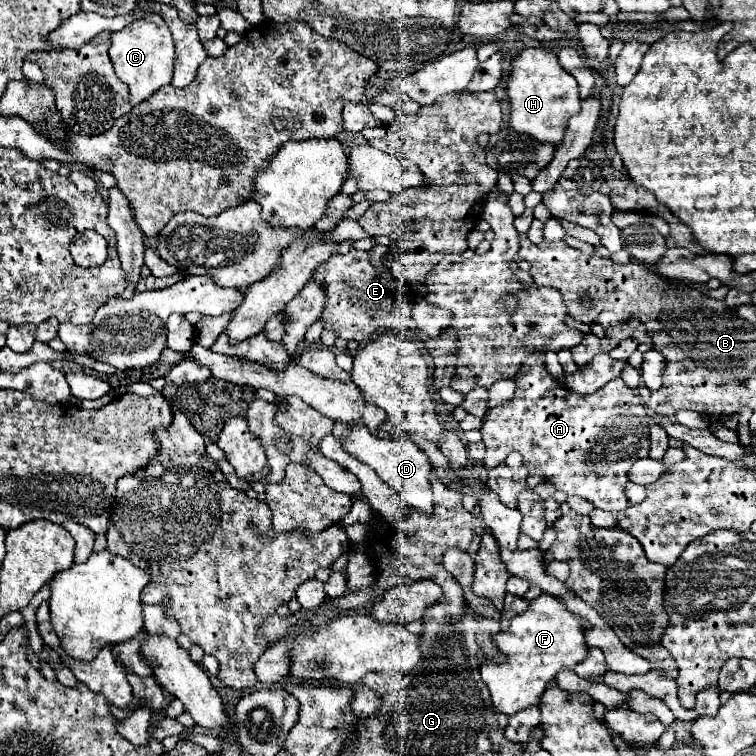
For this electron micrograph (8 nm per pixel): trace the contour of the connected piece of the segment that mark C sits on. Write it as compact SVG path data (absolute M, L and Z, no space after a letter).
M148 14L142 20L132 22L120 32L112 34L112 46L108 50L116 76L130 88L130 106L138 106L152 96L164 84L170 84L174 70L174 40L166 22L158 14Z

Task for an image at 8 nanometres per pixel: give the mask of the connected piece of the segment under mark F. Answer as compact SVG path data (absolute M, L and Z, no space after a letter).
M540 594L538 598L530 600L528 610L512 618L506 632L494 634L494 642L498 650L508 656L508 664L480 664L482 680L490 690L494 710L510 716L528 706L538 706L540 696L544 694L544 686L552 682L560 670L574 670L574 666L588 656L584 636L584 618L572 614L562 598Z

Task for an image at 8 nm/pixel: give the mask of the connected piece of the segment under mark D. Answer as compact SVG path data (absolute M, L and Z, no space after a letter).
M348 424L350 426L350 434L348 438L342 442L344 448L356 456L360 462L368 464L392 490L396 490L410 508L422 512L422 514L432 514L432 486L430 486L430 480L428 476L432 474L432 464L426 456L424 450L420 450L414 442L410 440L404 440L404 438L394 438L394 440L382 440L382 438L376 438L368 432L366 426L354 426L354 424Z

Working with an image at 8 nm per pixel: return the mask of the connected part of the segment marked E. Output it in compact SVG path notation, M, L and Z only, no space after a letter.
M362 252L362 256L336 256L336 272L314 272L314 280L326 288L326 306L322 312L324 326L334 328L338 336L368 342L376 338L376 334L388 330L410 328L416 332L410 318L414 298L408 286L400 286L400 280L394 278L386 264L374 268L368 252Z

